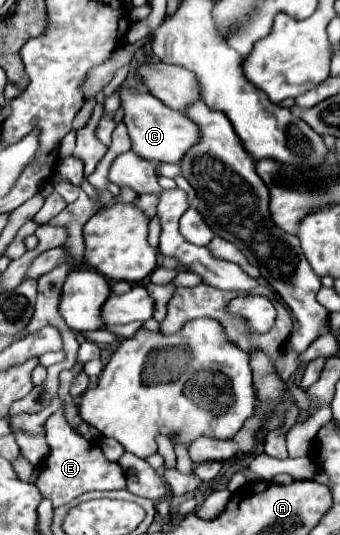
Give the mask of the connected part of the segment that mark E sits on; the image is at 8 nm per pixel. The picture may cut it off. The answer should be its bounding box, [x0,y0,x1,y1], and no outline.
[36,409,126,507]

